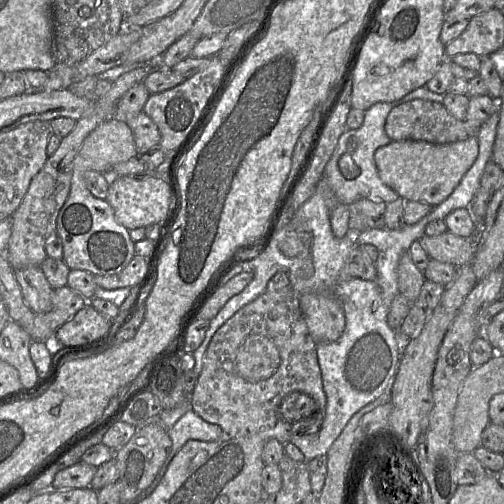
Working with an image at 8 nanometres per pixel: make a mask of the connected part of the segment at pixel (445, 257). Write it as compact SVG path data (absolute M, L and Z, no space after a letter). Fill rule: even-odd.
M448 230L435 237L424 235L420 241L430 259L450 263L457 268L470 264L475 253L472 239L459 237Z

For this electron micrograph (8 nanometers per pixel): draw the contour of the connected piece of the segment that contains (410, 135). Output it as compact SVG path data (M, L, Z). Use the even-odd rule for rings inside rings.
M413 99L391 109L385 132L392 141L423 140L433 144L447 144L477 137L483 123L478 120L459 120L452 116L442 103Z

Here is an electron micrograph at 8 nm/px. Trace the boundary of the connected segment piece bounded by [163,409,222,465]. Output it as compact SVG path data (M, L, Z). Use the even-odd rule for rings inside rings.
M189 409L167 433L172 441L171 450L163 465L169 465L173 457L189 440L215 441L222 435L222 429L217 424L203 420L192 409Z

